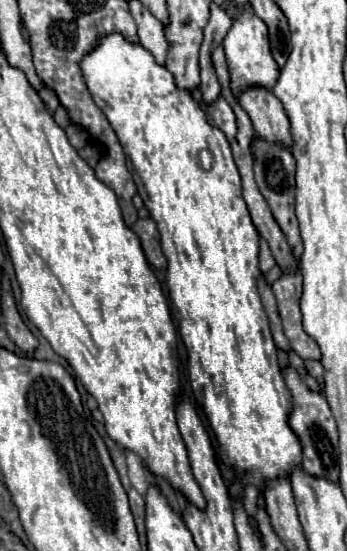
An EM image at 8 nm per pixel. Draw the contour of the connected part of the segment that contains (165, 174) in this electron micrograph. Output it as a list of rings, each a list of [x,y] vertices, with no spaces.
[[[112,33],[112,35],[106,35],[100,45],[88,53],[82,63],[80,63],[82,71],[84,71],[84,79],[86,79],[86,85],[92,93],[92,99],[94,103],[104,111],[104,115],[108,117],[112,129],[116,131],[122,147],[124,147],[124,153],[130,161],[132,169],[132,177],[137,186],[137,191],[146,209],[150,211],[150,217],[156,221],[158,225],[158,231],[160,231],[160,243],[162,243],[162,251],[164,251],[164,257],[168,259],[168,273],[166,273],[166,285],[168,285],[168,291],[170,291],[170,301],[174,305],[172,313],[178,321],[178,329],[180,329],[180,337],[188,349],[188,371],[190,371],[190,385],[192,385],[192,393],[202,409],[202,413],[206,415],[208,423],[210,423],[210,429],[212,433],[216,435],[218,439],[218,445],[220,445],[220,457],[222,461],[234,469],[236,473],[236,479],[242,483],[242,501],[244,501],[244,509],[252,521],[252,527],[254,531],[258,533],[256,529],[256,521],[254,521],[254,515],[256,515],[256,501],[258,497],[266,491],[266,483],[270,479],[280,479],[280,477],[288,477],[292,475],[294,469],[298,469],[302,463],[300,463],[300,457],[302,457],[302,445],[300,445],[300,439],[296,437],[296,433],[290,429],[288,425],[288,417],[292,413],[292,397],[290,397],[290,391],[284,383],[284,375],[278,367],[278,355],[276,355],[276,345],[272,341],[272,335],[270,335],[270,327],[268,327],[268,317],[264,313],[264,307],[262,307],[262,301],[260,301],[260,293],[258,293],[258,275],[260,275],[260,269],[258,269],[258,231],[250,219],[250,213],[246,209],[246,203],[242,199],[242,185],[240,185],[240,175],[238,175],[238,169],[236,169],[236,163],[232,159],[232,153],[230,153],[230,143],[226,141],[224,133],[218,129],[218,127],[212,127],[208,121],[206,121],[206,113],[200,109],[200,105],[194,101],[194,97],[188,93],[188,91],[180,91],[176,85],[174,85],[174,77],[172,73],[158,65],[152,57],[150,51],[146,51],[140,43],[128,43],[120,33]]]

